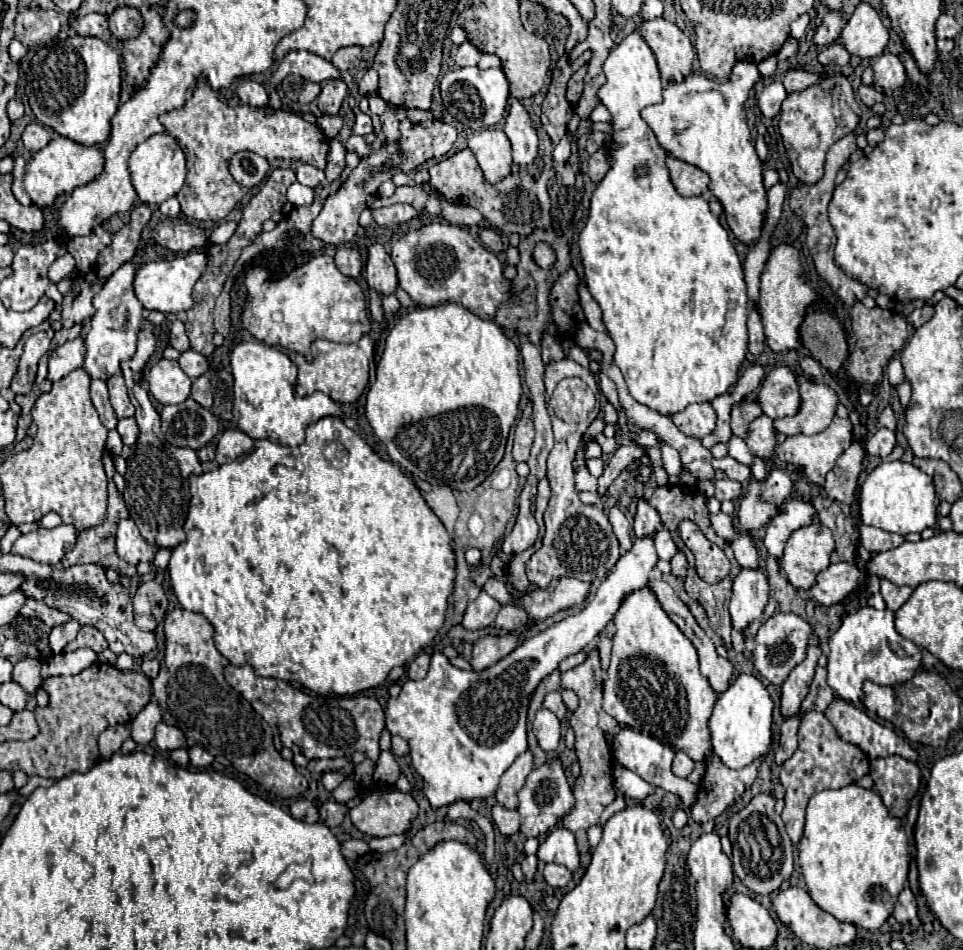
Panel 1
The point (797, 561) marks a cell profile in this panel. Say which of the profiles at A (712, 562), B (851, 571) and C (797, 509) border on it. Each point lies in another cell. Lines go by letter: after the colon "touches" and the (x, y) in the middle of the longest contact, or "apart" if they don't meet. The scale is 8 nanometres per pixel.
A: apart
B: touches (817, 576)
C: touches (792, 533)

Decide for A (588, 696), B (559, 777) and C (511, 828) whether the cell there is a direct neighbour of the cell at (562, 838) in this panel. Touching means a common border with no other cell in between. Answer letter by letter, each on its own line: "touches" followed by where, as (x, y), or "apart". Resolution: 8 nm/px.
A: touches (573, 835)
B: touches (552, 829)
C: apart

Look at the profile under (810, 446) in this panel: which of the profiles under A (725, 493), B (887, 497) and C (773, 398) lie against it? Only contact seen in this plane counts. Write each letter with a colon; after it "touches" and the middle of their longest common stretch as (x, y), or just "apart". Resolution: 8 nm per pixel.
A: apart
B: apart
C: apart

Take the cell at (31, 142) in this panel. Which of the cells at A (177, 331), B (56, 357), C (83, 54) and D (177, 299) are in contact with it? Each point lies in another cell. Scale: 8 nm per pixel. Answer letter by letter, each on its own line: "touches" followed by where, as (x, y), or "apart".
A: apart
B: apart
C: touches (46, 126)
D: apart

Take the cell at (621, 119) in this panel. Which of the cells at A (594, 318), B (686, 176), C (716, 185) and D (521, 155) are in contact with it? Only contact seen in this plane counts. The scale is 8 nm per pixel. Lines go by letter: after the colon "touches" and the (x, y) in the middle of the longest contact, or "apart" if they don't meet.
A: touches (597, 303)
B: touches (673, 184)
C: touches (649, 125)
D: apart

